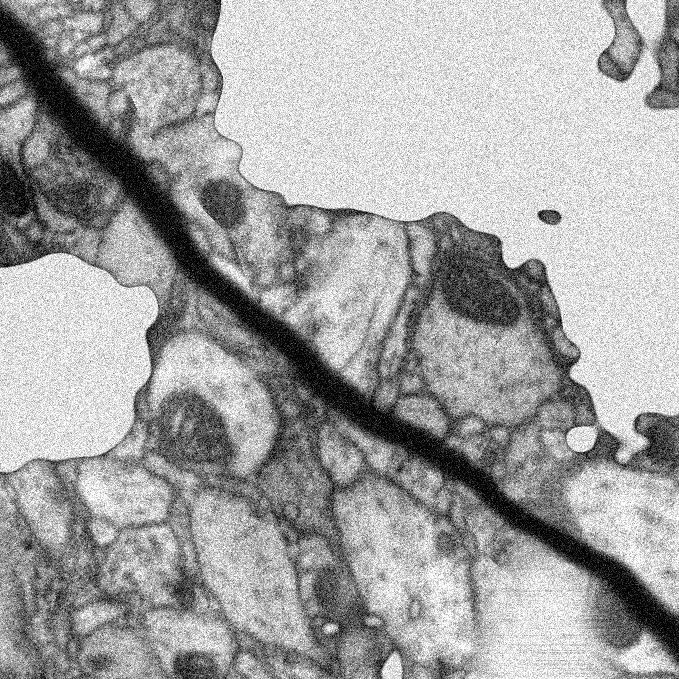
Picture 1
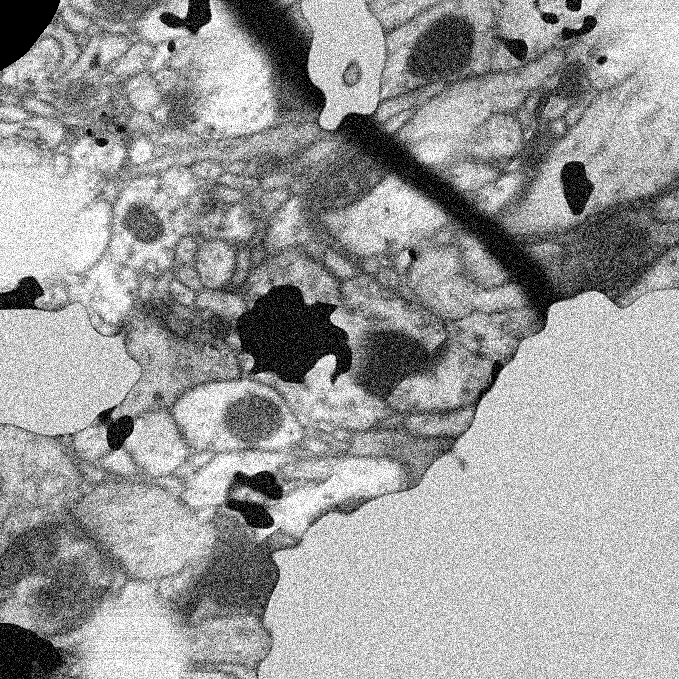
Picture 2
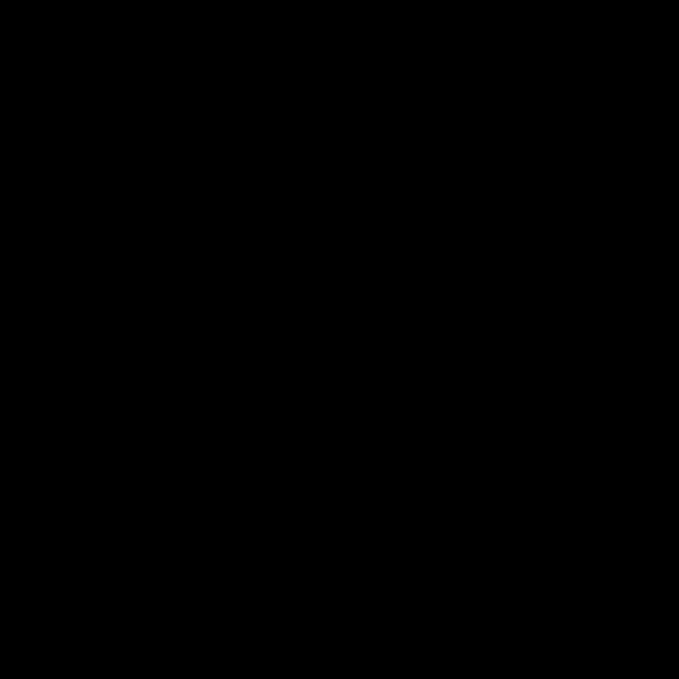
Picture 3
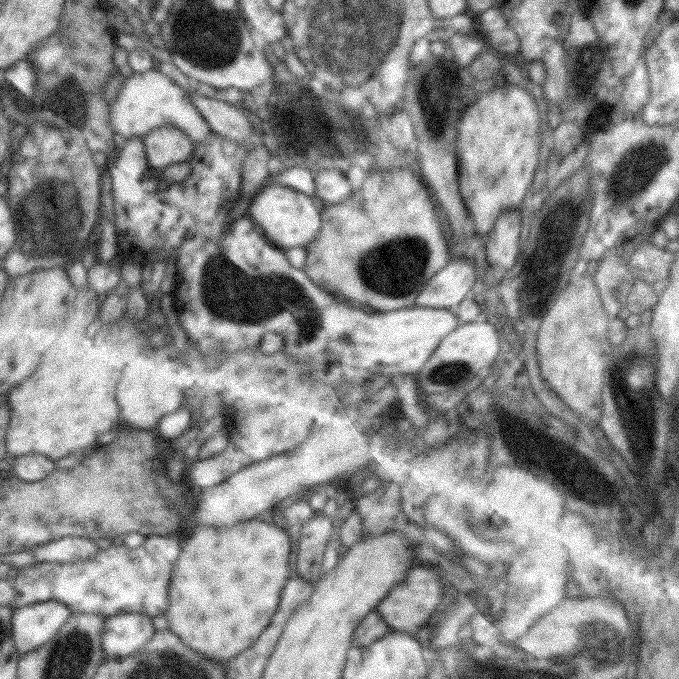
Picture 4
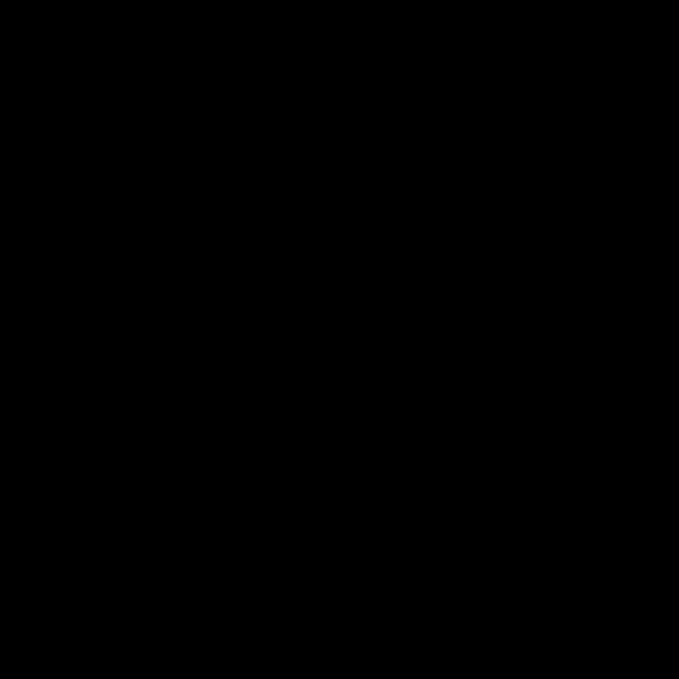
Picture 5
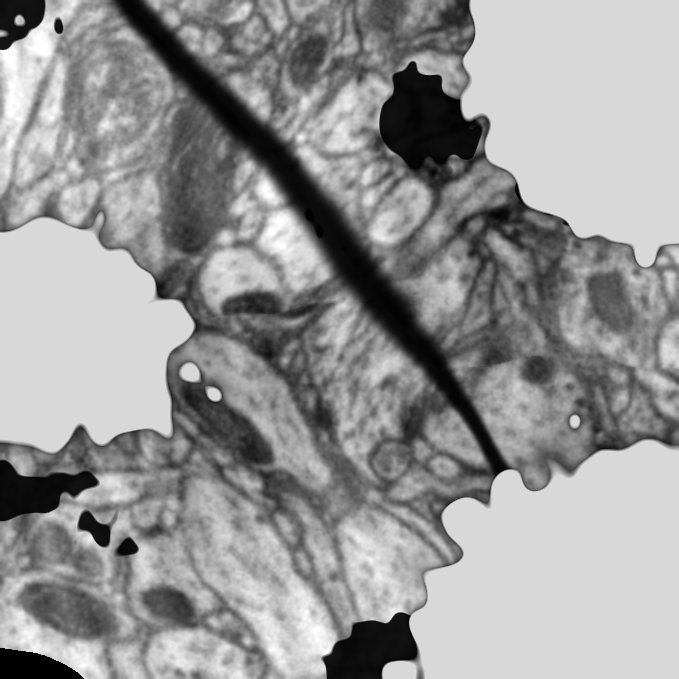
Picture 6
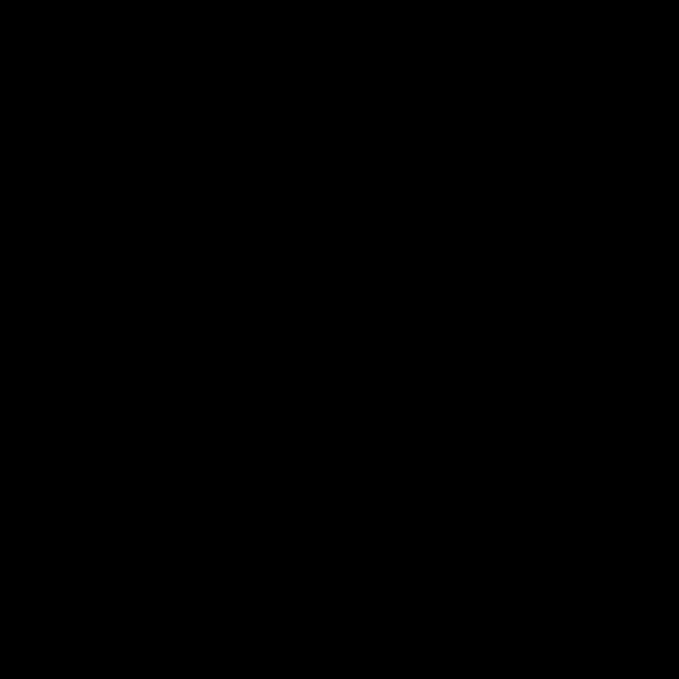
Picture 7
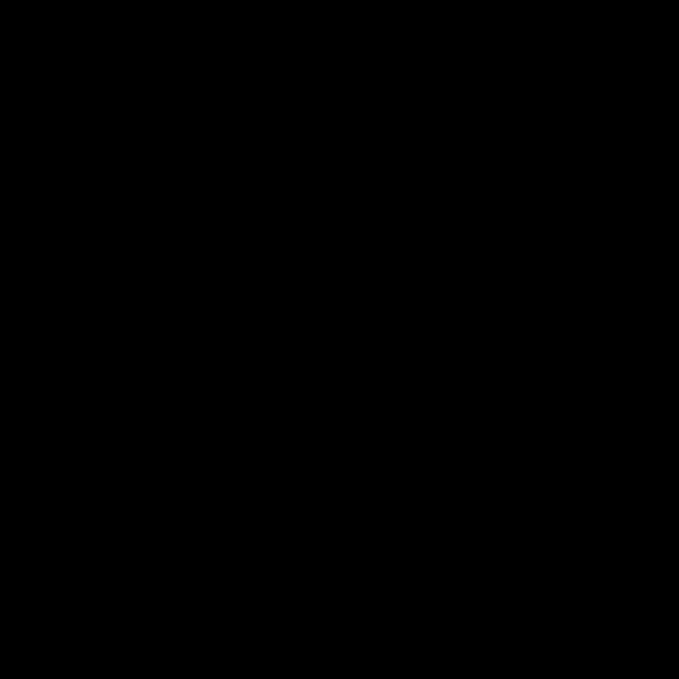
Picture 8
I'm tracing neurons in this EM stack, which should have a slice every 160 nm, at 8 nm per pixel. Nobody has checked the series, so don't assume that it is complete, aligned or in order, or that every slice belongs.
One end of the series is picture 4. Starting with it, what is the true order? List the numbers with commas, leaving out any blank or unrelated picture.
4, 6, 1, 2

